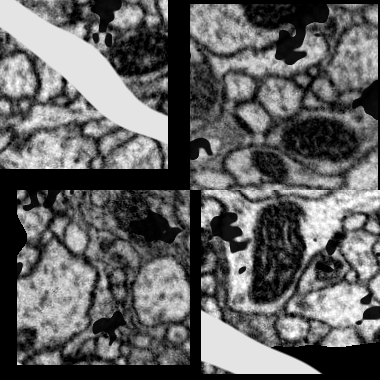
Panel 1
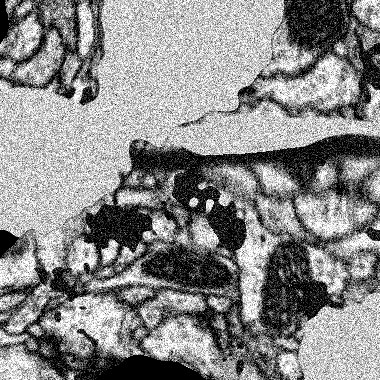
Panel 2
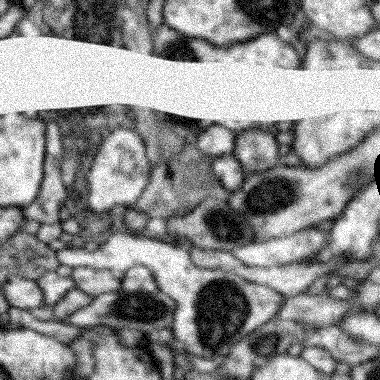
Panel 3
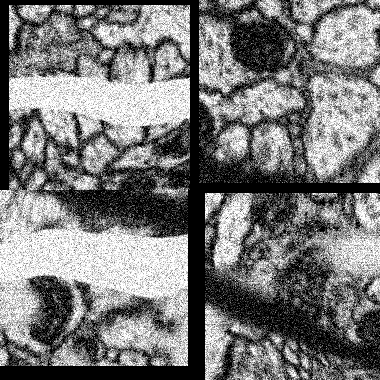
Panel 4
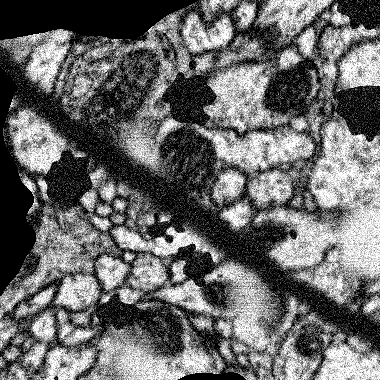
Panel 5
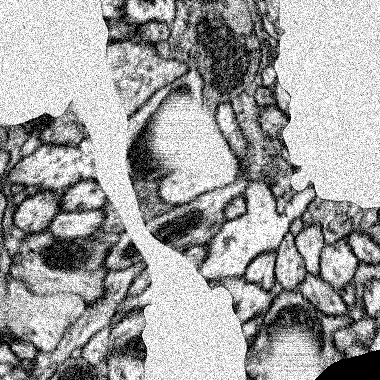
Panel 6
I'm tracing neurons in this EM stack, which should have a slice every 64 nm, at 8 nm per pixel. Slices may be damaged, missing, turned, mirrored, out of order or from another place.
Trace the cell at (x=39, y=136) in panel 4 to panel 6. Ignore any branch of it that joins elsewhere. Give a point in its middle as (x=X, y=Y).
(x=374, y=299)

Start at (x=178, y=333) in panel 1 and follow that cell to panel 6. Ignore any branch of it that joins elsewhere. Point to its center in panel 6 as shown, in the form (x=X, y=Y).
(x=235, y=209)

